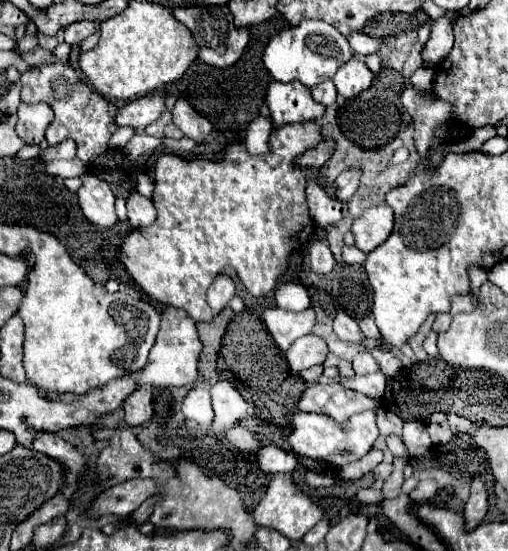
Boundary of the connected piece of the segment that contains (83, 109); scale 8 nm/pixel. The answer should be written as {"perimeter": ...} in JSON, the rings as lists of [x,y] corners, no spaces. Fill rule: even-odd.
{"perimeter":[[[48,63],[40,67],[30,67],[26,73],[22,73],[22,103],[38,103],[48,101],[54,109],[54,121],[46,131],[46,141],[49,146],[56,146],[65,139],[73,139],[78,145],[78,157],[84,163],[92,163],[98,155],[106,151],[108,139],[118,129],[114,123],[118,107],[116,103],[104,99],[100,93],[92,91],[78,73],[66,65],[66,63]],[[64,91],[64,93],[62,93]]]}

